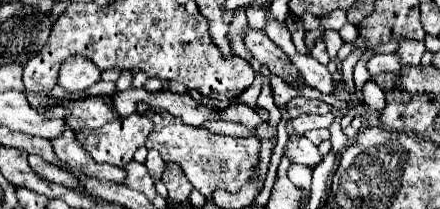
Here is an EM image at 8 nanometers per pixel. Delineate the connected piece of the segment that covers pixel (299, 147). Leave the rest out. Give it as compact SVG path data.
M298 137L298 139L290 139L286 145L286 155L294 161L294 163L302 163L308 167L316 167L322 163L322 155L320 149L316 145L312 145L306 137Z

